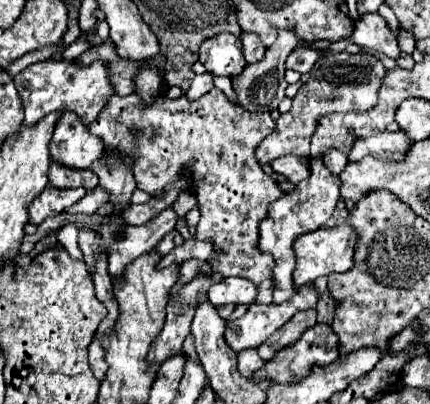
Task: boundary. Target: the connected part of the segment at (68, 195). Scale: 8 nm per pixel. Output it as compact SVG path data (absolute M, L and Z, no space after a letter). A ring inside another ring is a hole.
M47 185L43 189L43 193L31 201L29 221L39 225L45 217L57 215L57 213L69 209L71 205L75 205L83 195L85 195L85 189L81 189L81 187L77 187L77 189L53 189L51 185Z

